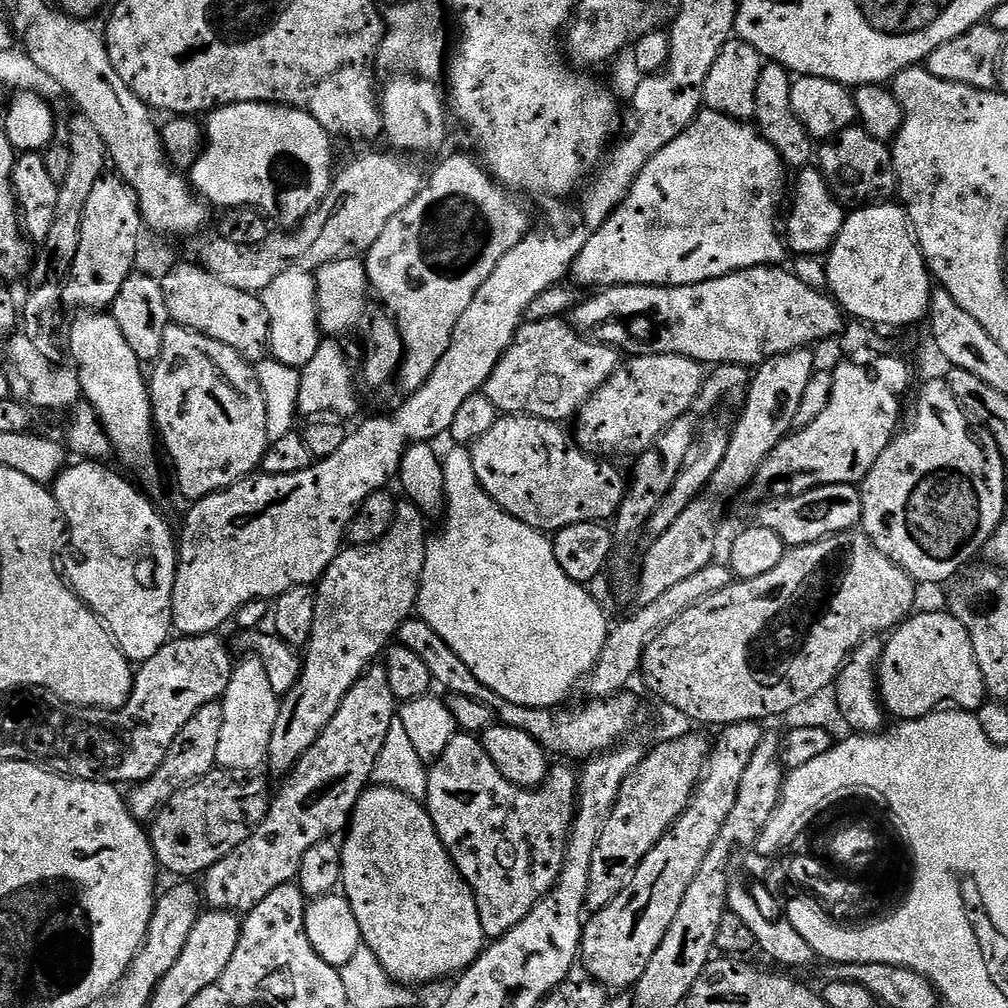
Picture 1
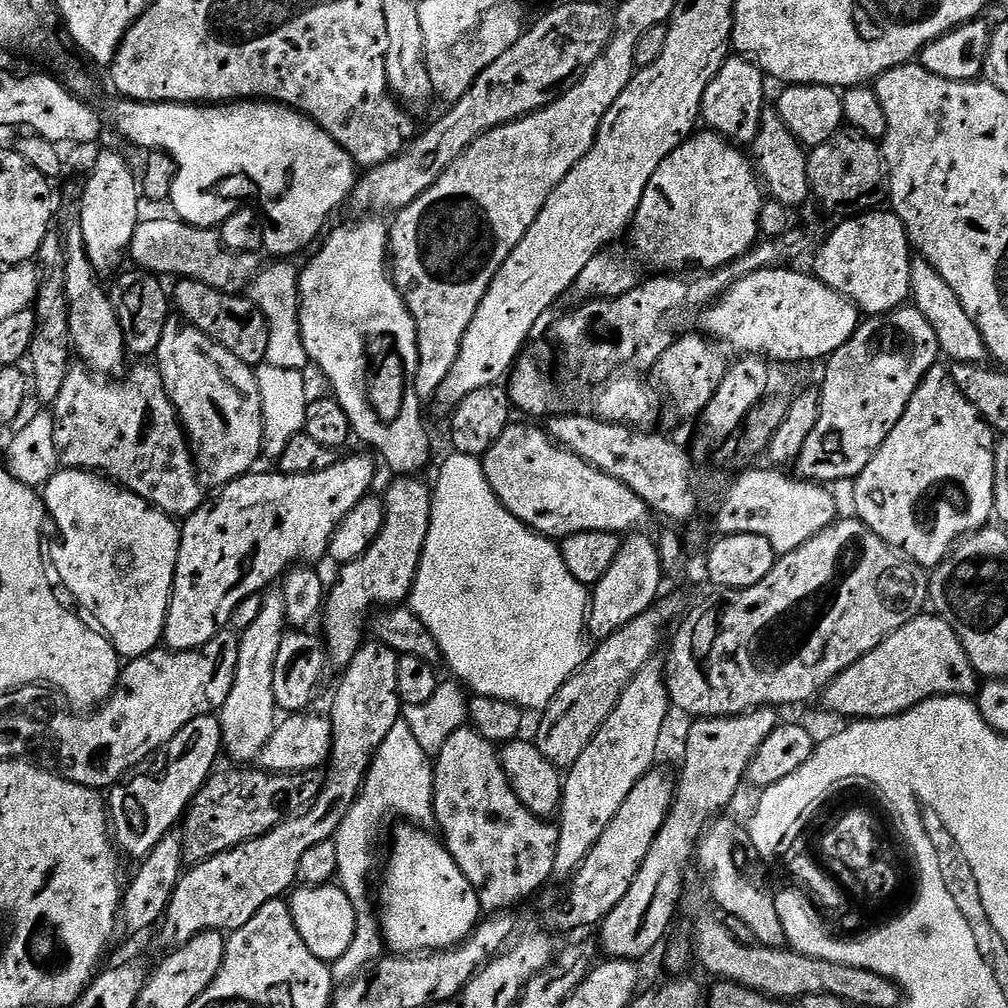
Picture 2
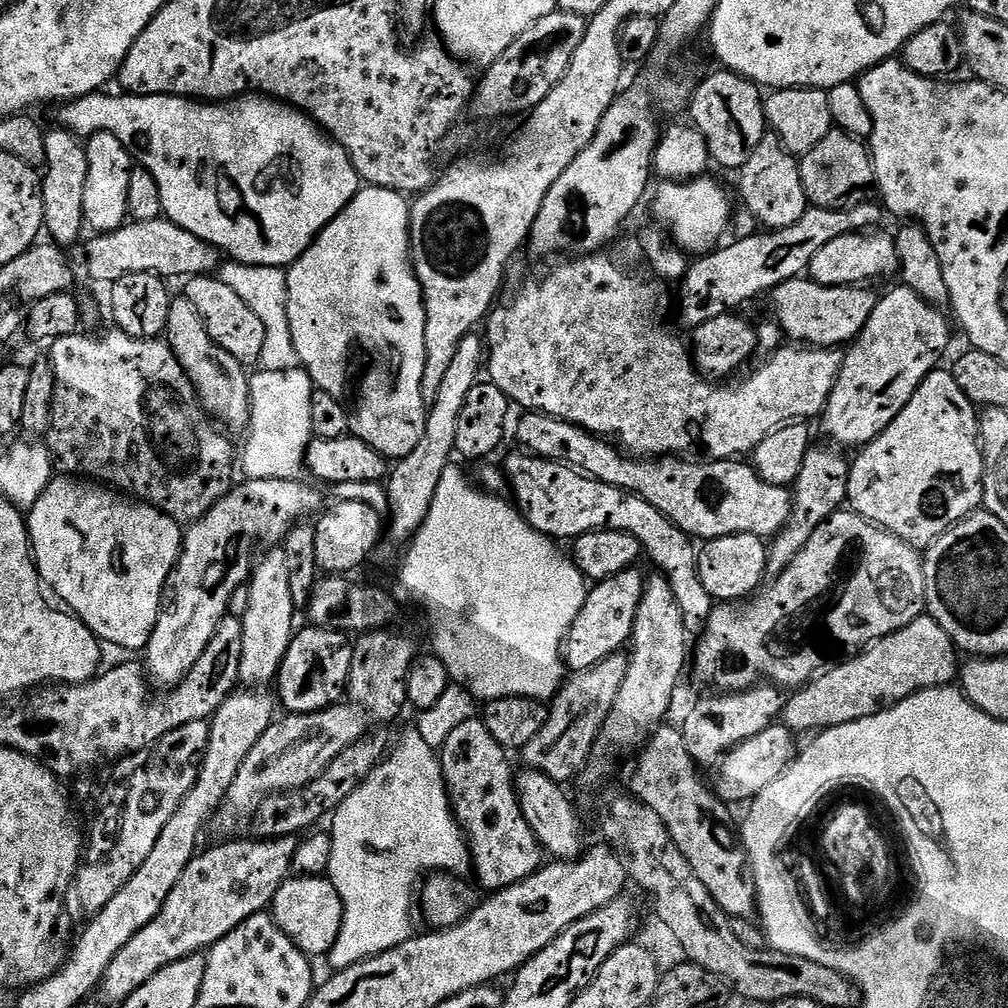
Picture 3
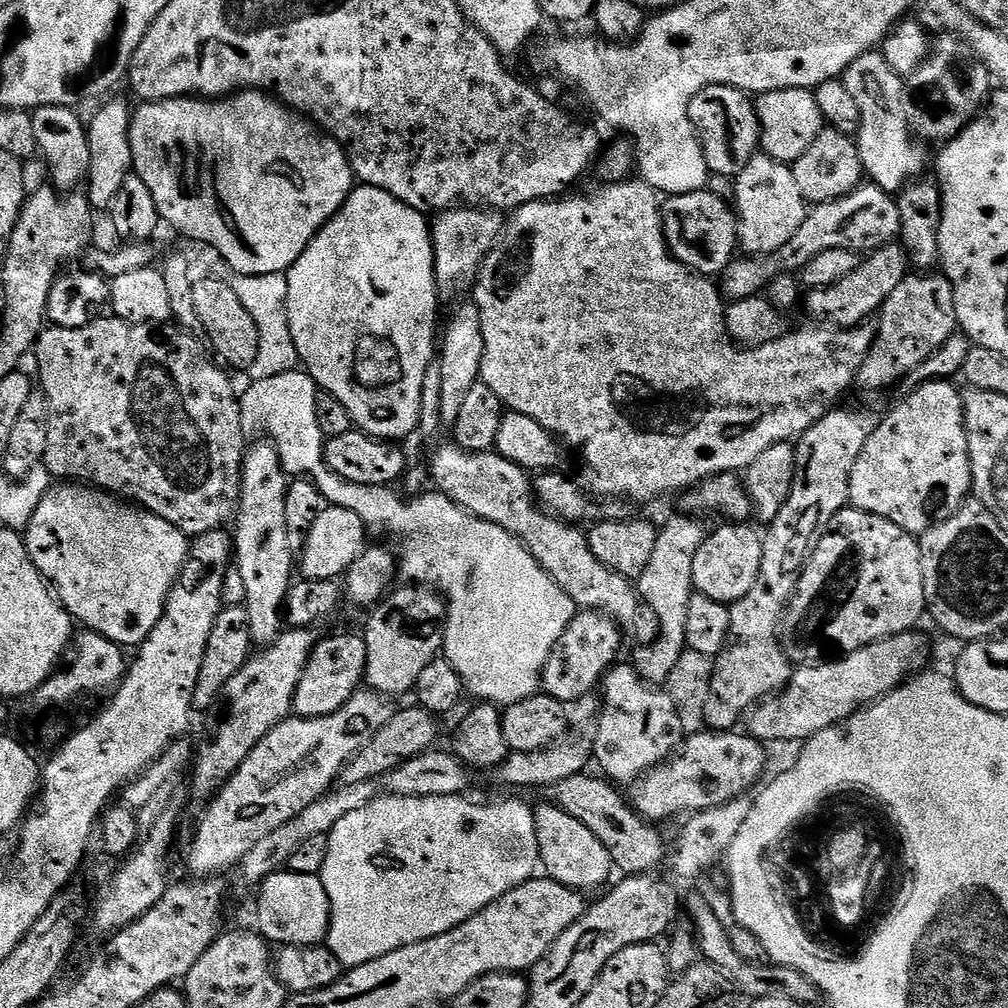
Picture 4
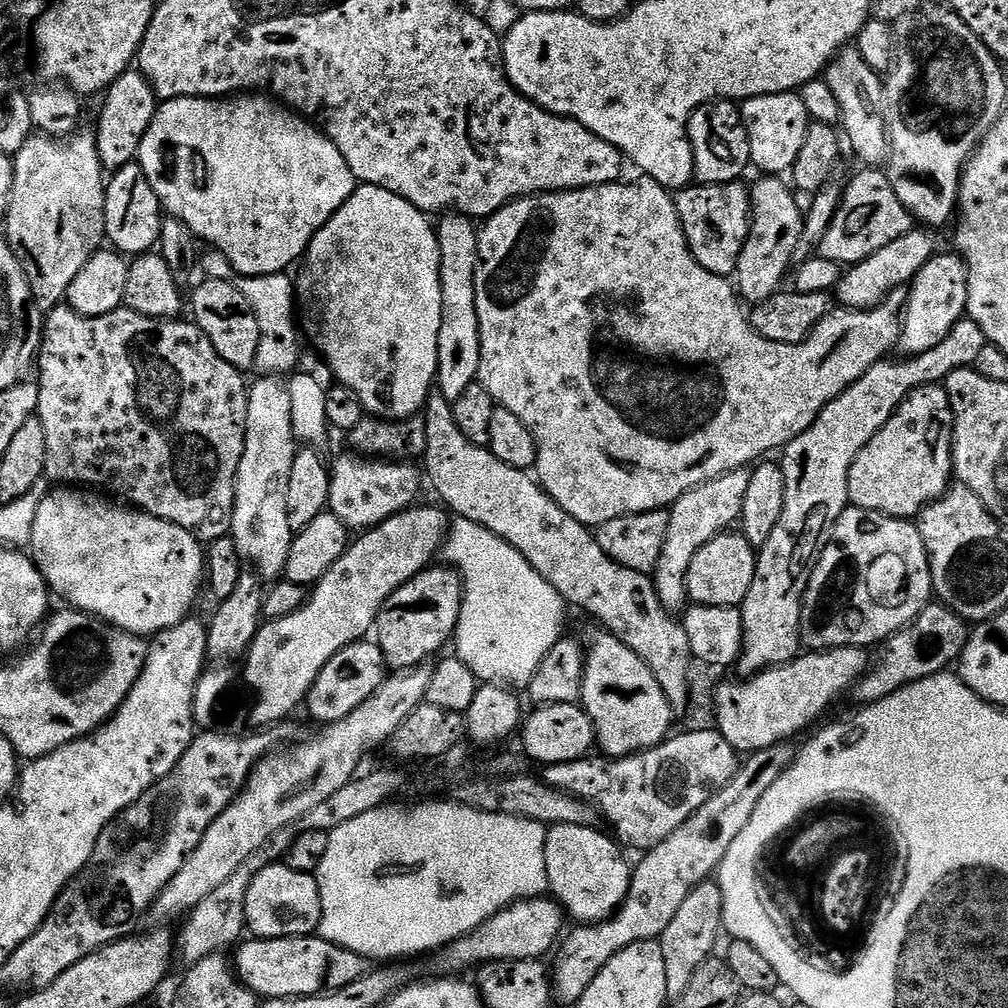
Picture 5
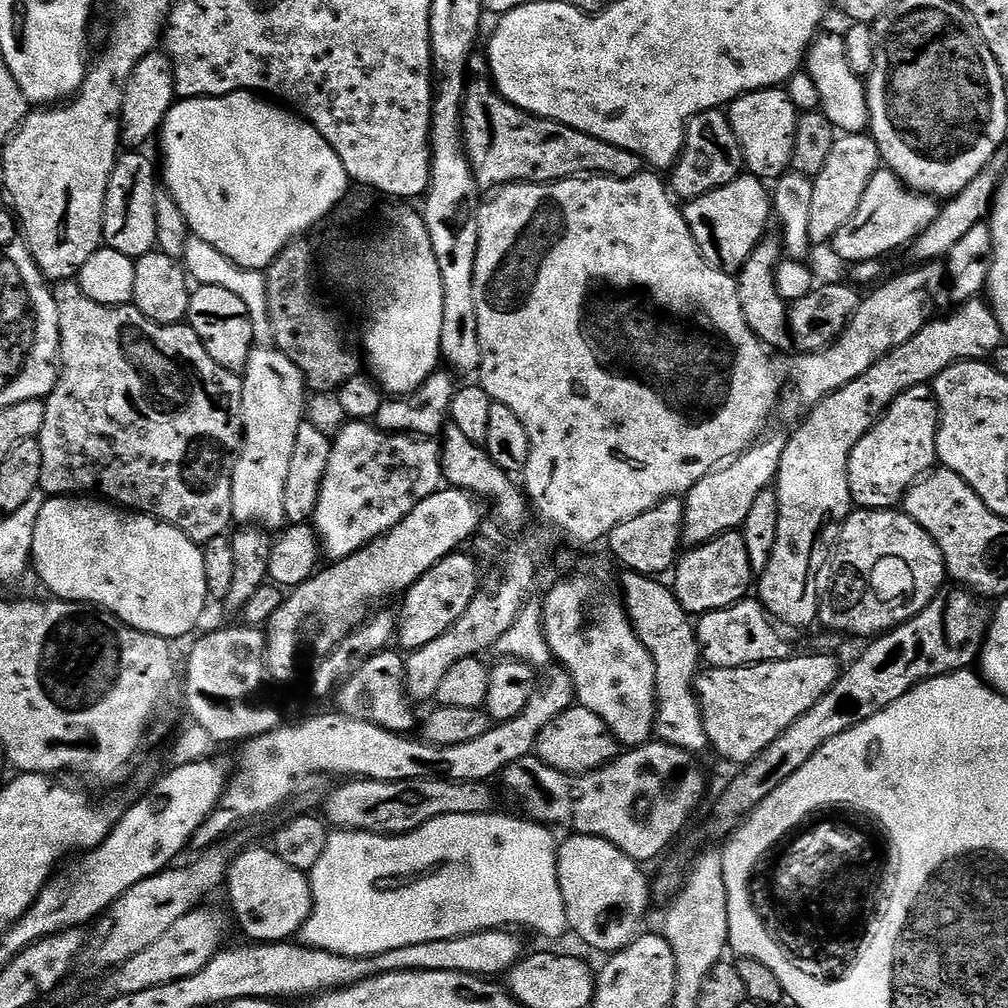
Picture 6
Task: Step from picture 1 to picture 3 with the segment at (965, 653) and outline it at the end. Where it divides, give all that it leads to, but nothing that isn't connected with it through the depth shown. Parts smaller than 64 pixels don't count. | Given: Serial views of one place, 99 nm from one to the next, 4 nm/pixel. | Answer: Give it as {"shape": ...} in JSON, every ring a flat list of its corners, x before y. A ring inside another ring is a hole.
{"shape":[[921,614,914,622,902,626,902,630,876,641,860,655,829,667,803,688,793,691,784,708,783,723,793,733,816,734,825,728,870,718,922,690,949,687,958,676,956,656,958,649,950,634,938,626,933,616]]}

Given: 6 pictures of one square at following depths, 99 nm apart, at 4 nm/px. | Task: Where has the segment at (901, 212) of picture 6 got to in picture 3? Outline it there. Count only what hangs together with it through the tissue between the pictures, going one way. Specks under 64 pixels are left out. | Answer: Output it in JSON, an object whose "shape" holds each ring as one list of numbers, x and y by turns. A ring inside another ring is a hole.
{"shape":[[865,202,853,208,810,206,794,226,760,230,757,236,744,236,733,244,725,243,693,259,696,261,689,266,688,272,686,268,678,284,680,296,684,299,684,320,689,329,695,330,702,322,710,322,710,318,735,313,743,304,758,299,763,292,764,295,771,293,782,282,803,277,814,254,818,254,826,242,834,242,834,238,842,238,842,234,875,229,886,212,879,203,872,203]]}

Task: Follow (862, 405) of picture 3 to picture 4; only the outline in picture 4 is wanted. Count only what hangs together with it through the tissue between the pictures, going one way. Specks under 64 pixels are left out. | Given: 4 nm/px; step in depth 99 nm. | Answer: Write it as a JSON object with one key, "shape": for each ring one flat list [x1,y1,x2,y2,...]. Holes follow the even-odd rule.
{"shape":[[909,274,890,294,878,313,876,340,866,362,856,376,855,387,864,392,884,392,899,385,922,362,926,362,940,347,957,335,956,299,952,283,942,274]]}

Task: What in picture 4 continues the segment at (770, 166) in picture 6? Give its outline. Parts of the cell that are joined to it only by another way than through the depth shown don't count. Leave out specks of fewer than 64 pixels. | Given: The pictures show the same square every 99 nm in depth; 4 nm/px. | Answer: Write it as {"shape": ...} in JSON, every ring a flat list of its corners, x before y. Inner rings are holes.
{"shape":[[787,88,762,92,755,97,756,113,760,123,760,148,763,155,774,158,783,164,795,164,810,146,814,138,823,132,826,125,822,110,818,110,815,91,811,88]]}

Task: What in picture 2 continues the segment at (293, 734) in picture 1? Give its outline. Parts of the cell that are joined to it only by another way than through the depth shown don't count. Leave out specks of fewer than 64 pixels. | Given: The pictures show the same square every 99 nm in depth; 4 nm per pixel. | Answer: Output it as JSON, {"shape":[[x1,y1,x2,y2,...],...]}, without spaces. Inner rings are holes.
{"shape":[[401,476,393,481,388,493,382,496,386,511,378,538,366,554,339,569,340,577,333,584,331,581,326,592,322,609,322,639,328,649,329,661,335,667,337,664,340,670,348,667,365,639,366,620,360,615,368,611,371,613,377,606,403,605,411,597,422,550,426,546,432,517,432,488,416,476]]}

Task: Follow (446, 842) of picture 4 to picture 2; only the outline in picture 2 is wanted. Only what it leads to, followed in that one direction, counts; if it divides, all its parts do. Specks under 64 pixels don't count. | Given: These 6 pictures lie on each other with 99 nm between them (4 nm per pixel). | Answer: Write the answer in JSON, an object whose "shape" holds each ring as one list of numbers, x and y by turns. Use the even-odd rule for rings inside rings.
{"shape":[[404,719,394,722,390,734,386,734,382,746,372,758,368,777,364,779,364,784,360,788,359,798,354,802,350,814,346,814,334,837,338,850,338,884,344,889,356,911,354,940,347,947,346,954,342,954,342,958,331,961,330,964,332,978,337,985,348,983,352,977,371,968,385,955,384,933,380,931,374,904,372,912,372,904,368,901,368,879,372,876,372,863,376,860,372,851,376,848,380,827,387,816,400,816,396,818,403,818,417,826,428,826,433,823,433,775,433,761,424,753,422,746,418,746,410,726,406,726]]}

